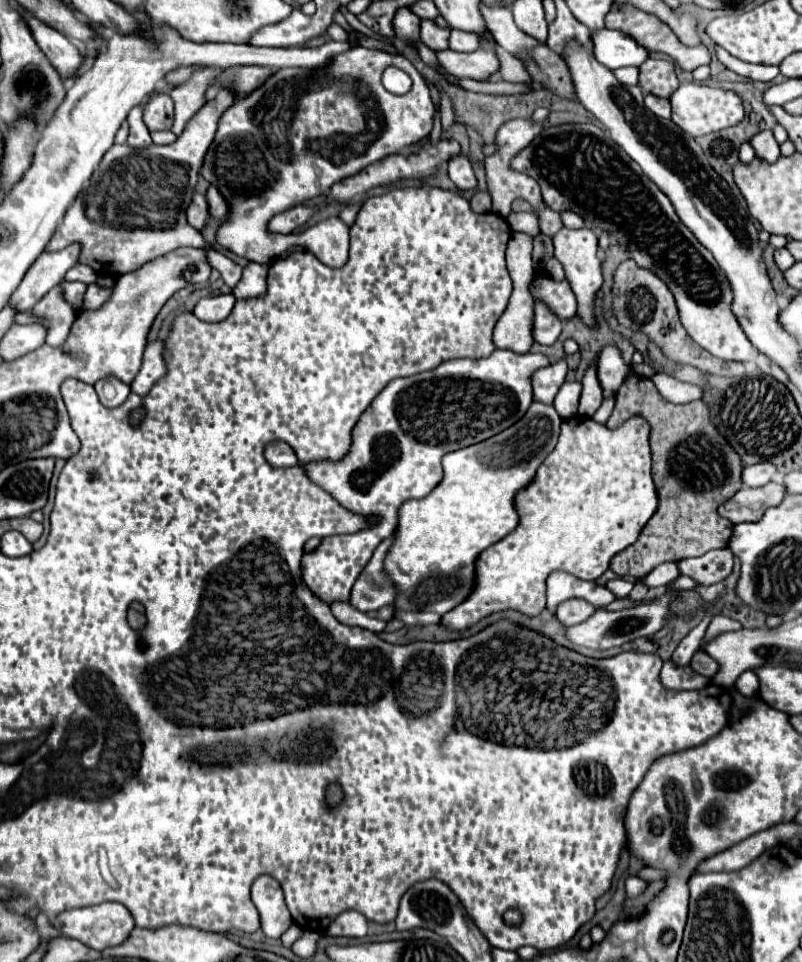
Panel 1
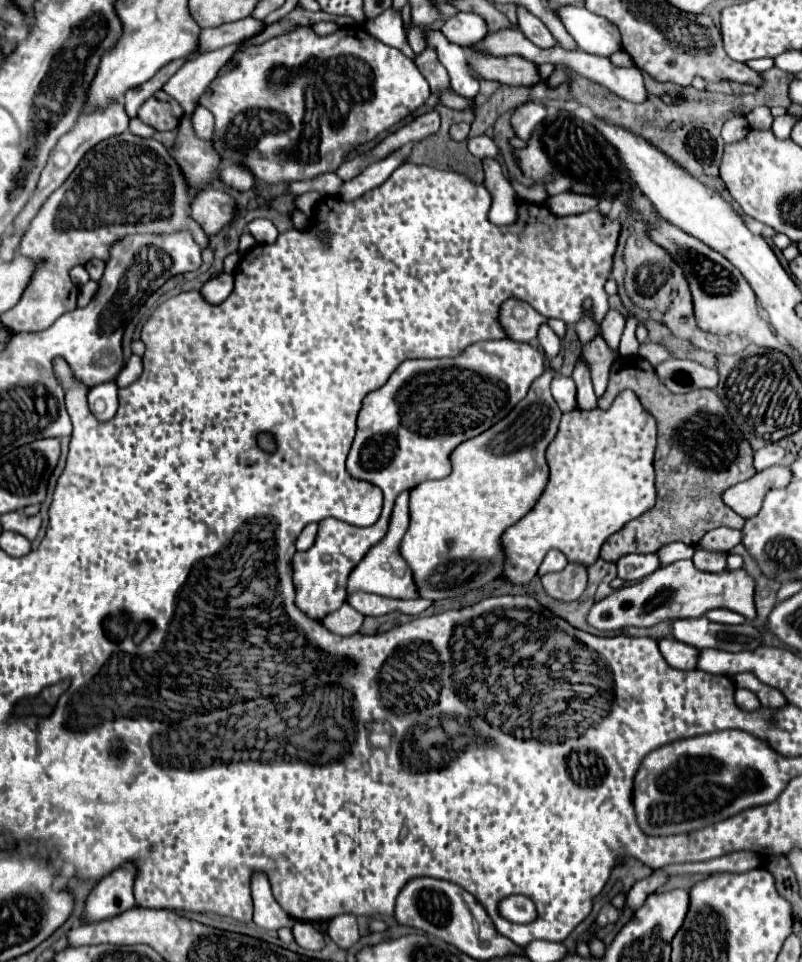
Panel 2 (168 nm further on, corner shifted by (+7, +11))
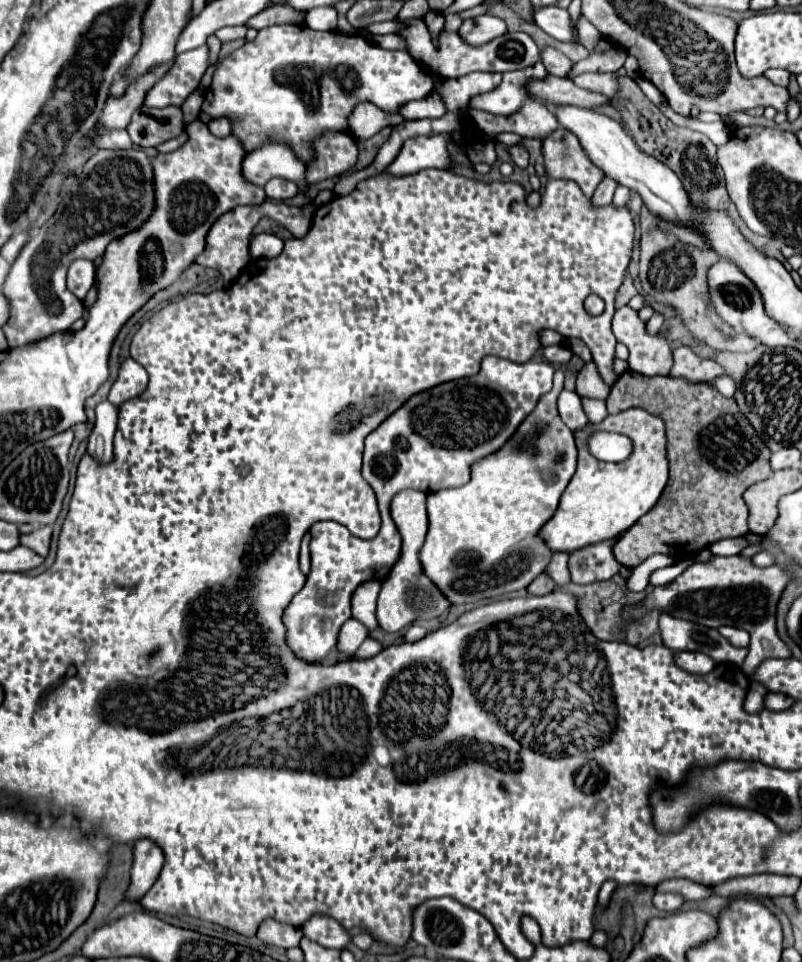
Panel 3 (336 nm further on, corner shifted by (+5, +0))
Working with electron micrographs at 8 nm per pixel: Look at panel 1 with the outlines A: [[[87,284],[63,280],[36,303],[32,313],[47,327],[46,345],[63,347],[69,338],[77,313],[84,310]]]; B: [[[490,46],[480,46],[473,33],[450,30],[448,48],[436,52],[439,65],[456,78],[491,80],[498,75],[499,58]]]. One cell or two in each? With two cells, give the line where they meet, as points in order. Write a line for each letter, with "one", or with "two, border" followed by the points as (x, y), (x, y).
A: two, border (60, 286), (63, 299), (77, 312)
B: two, border (480, 47), (469, 51), (458, 51), (448, 48)

